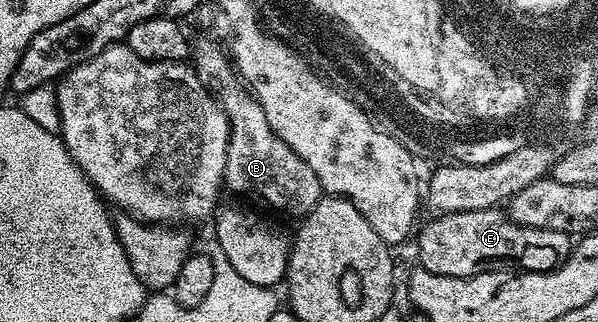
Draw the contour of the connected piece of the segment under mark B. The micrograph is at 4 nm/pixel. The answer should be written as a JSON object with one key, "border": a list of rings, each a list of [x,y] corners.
{"border":[[[204,45],[197,53],[195,50],[194,61],[195,57],[196,76],[228,116],[228,158],[224,168],[224,185],[248,197],[261,197],[272,209],[293,213],[296,219],[303,218],[320,202],[322,190],[318,175],[314,175],[308,164],[270,127],[266,111],[262,111],[255,97],[242,84],[223,48]]]}

